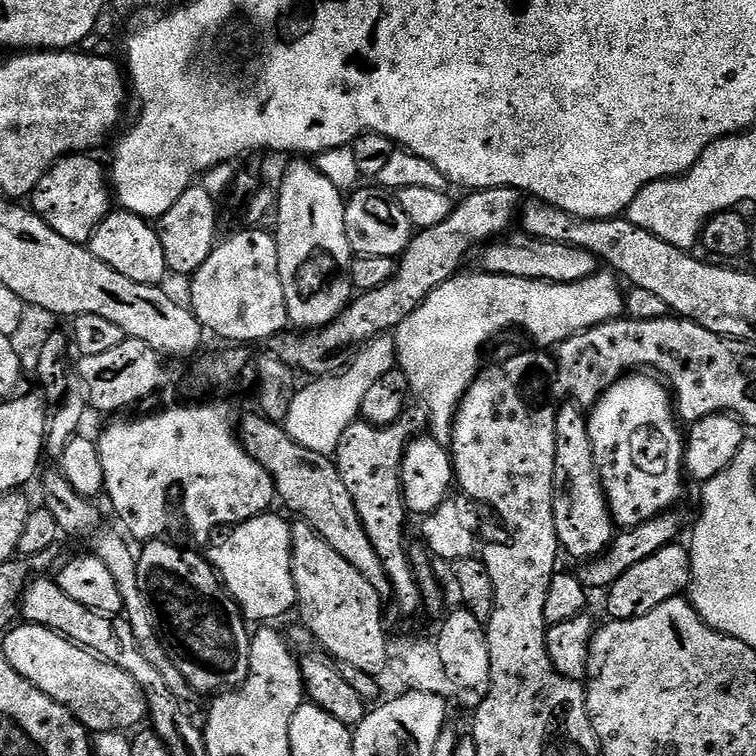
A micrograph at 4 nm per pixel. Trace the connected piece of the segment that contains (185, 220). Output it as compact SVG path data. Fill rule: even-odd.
M196 182L185 190L182 198L174 202L174 206L170 206L170 210L162 212L160 219L155 221L158 242L162 242L162 255L165 256L166 266L173 277L192 277L216 248L216 227L220 224L220 212L216 209L216 204L217 197L211 196L203 183Z

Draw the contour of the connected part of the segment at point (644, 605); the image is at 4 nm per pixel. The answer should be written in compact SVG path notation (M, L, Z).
M667 544L662 550L650 554L650 558L638 562L638 566L630 566L630 570L626 570L618 582L606 589L607 615L614 620L638 618L642 614L650 614L654 606L662 606L662 602L681 595L692 583L692 558L689 549L685 545L683 548L682 544Z

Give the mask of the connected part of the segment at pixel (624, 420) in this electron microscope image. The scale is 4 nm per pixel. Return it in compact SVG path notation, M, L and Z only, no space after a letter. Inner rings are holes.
M652 374L621 375L600 395L599 402L592 405L587 417L590 442L594 446L594 462L600 469L600 481L604 496L608 499L608 512L612 515L613 525L620 530L642 526L642 522L650 522L654 517L675 509L686 485L686 436L674 411L674 400L669 389Z

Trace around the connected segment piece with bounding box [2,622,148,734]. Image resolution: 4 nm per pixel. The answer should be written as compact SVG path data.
M17 623L3 633L2 654L26 682L38 686L54 702L66 706L76 720L81 720L89 733L124 732L145 723L148 703L142 690L126 670L118 670L109 660L95 656L72 640L46 626Z

